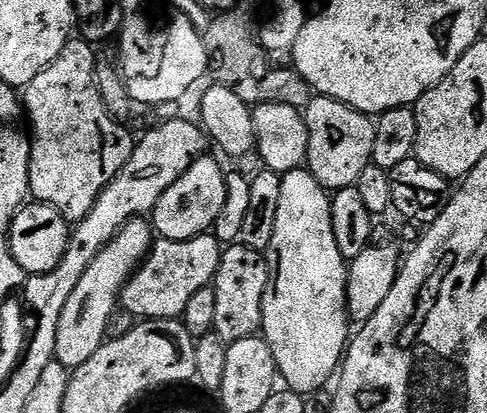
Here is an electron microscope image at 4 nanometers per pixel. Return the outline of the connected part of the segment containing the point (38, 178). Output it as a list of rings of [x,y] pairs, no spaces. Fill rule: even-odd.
[[[73,38],[62,50],[62,54],[58,54],[58,58],[50,66],[46,66],[38,74],[38,78],[34,78],[29,84],[23,85],[22,88],[22,104],[26,109],[26,120],[32,123],[32,136],[30,135],[30,155],[28,158],[28,190],[33,201],[41,204],[49,204],[54,206],[54,210],[58,210],[58,214],[62,214],[62,218],[66,218],[70,222],[79,222],[86,218],[86,214],[90,214],[90,210],[94,206],[94,202],[98,202],[98,198],[102,194],[102,190],[106,190],[106,186],[113,178],[122,170],[122,166],[126,166],[126,162],[132,157],[134,147],[134,136],[131,136],[114,117],[108,113],[108,108],[104,105],[104,100],[100,97],[100,92],[96,89],[96,52],[97,49],[89,44],[87,40]]]

